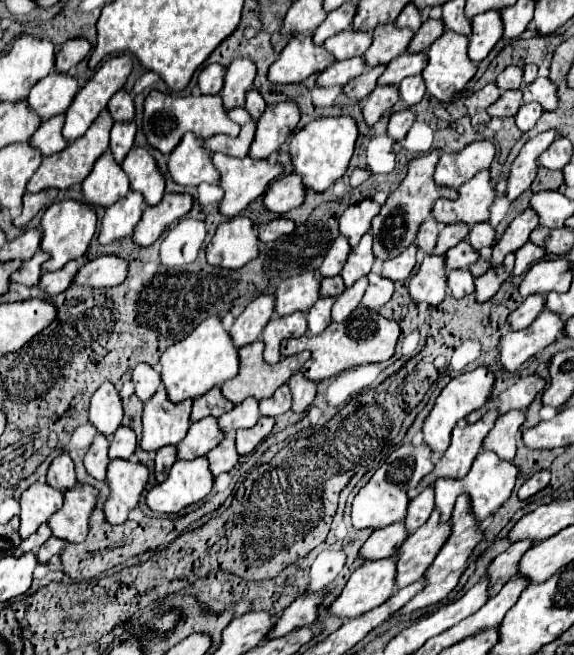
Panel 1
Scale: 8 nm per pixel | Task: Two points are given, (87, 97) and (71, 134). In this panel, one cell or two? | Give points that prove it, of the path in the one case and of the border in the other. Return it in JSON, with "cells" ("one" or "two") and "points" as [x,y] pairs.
{"cells":"one","points":[[73,116]]}

